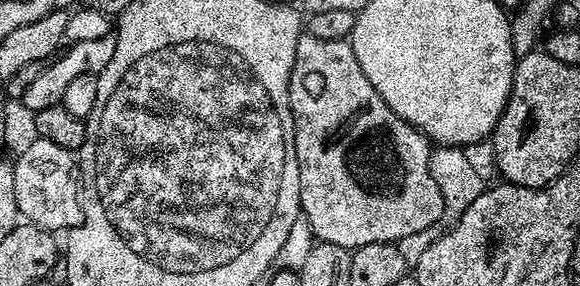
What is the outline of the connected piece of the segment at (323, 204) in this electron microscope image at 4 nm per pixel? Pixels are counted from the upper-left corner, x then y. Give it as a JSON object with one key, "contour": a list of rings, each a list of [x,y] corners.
{"contour":[[[309,34],[299,35],[294,69],[290,75],[290,105],[294,115],[294,141],[296,142],[296,158],[300,170],[300,202],[302,203],[300,212],[321,243],[335,244],[341,248],[353,250],[377,240],[397,242],[408,234],[431,229],[434,226],[432,224],[444,216],[446,203],[436,178],[430,173],[431,141],[419,128],[414,128],[408,122],[404,122],[404,118],[396,115],[392,106],[388,106],[388,102],[384,102],[384,98],[380,98],[380,94],[376,94],[376,86],[372,86],[372,82],[368,82],[364,70],[360,70],[360,62],[356,62],[356,54],[352,50],[349,39],[325,40]]]}

